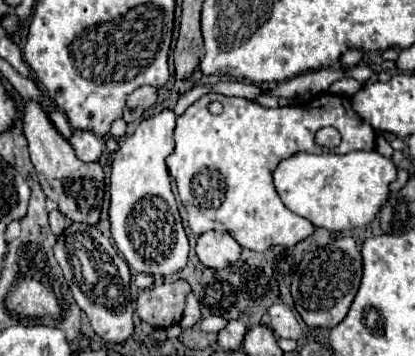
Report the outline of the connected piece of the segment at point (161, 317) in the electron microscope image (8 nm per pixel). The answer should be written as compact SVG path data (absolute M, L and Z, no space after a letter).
M173 280L173 288L155 290L155 304L137 304L137 316L153 328L169 328L181 320L189 292L185 280Z

